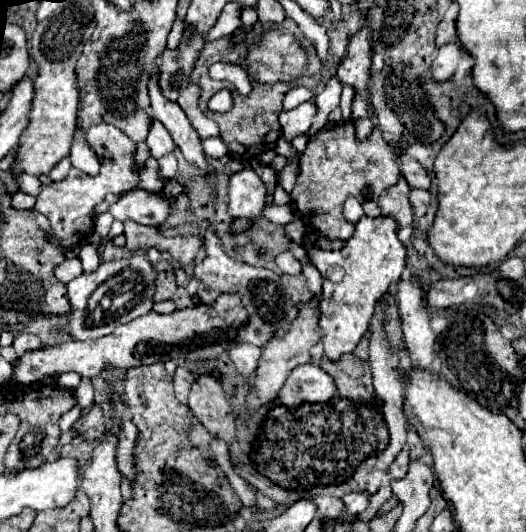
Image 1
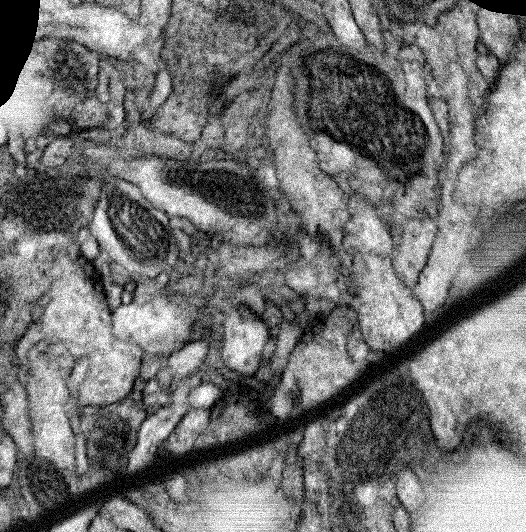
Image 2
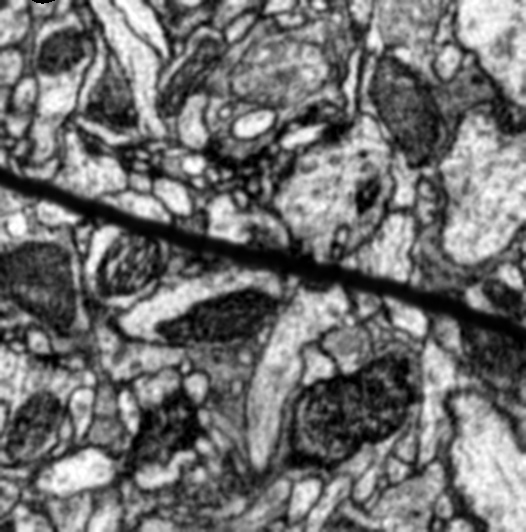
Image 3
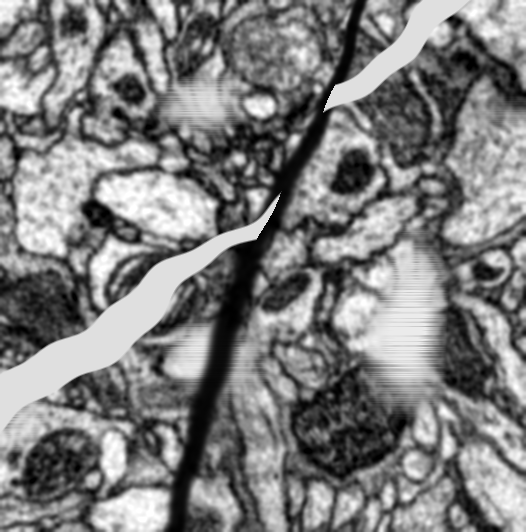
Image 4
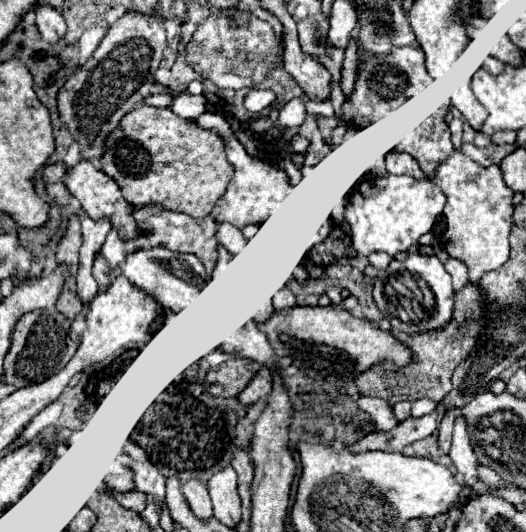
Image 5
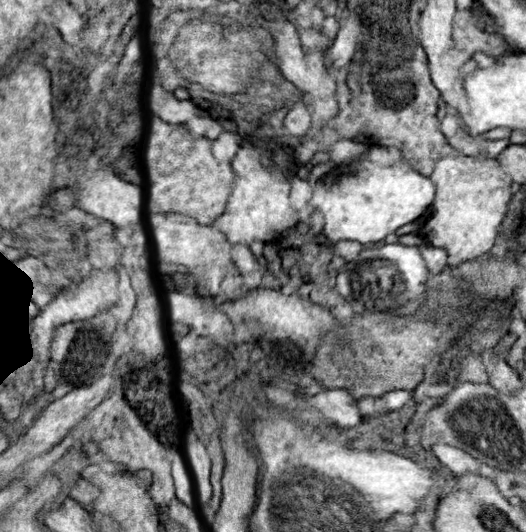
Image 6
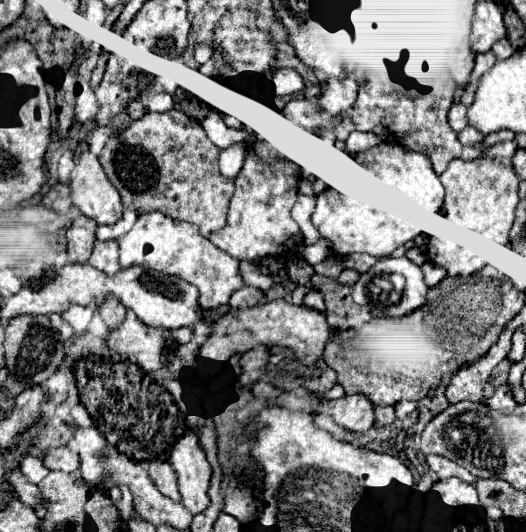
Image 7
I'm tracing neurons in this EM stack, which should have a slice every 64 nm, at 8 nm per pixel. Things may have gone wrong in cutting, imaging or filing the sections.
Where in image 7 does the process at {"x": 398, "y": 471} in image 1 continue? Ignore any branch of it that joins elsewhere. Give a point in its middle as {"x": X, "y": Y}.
{"x": 61, "y": 459}

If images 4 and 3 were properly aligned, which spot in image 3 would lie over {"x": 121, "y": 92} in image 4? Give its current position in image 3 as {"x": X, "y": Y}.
{"x": 109, "y": 116}

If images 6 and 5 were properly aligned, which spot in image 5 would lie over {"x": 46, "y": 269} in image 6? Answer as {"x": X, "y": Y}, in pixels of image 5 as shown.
{"x": 16, "y": 248}

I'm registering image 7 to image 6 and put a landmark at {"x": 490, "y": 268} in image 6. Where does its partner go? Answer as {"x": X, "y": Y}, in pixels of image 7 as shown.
{"x": 489, "y": 292}

